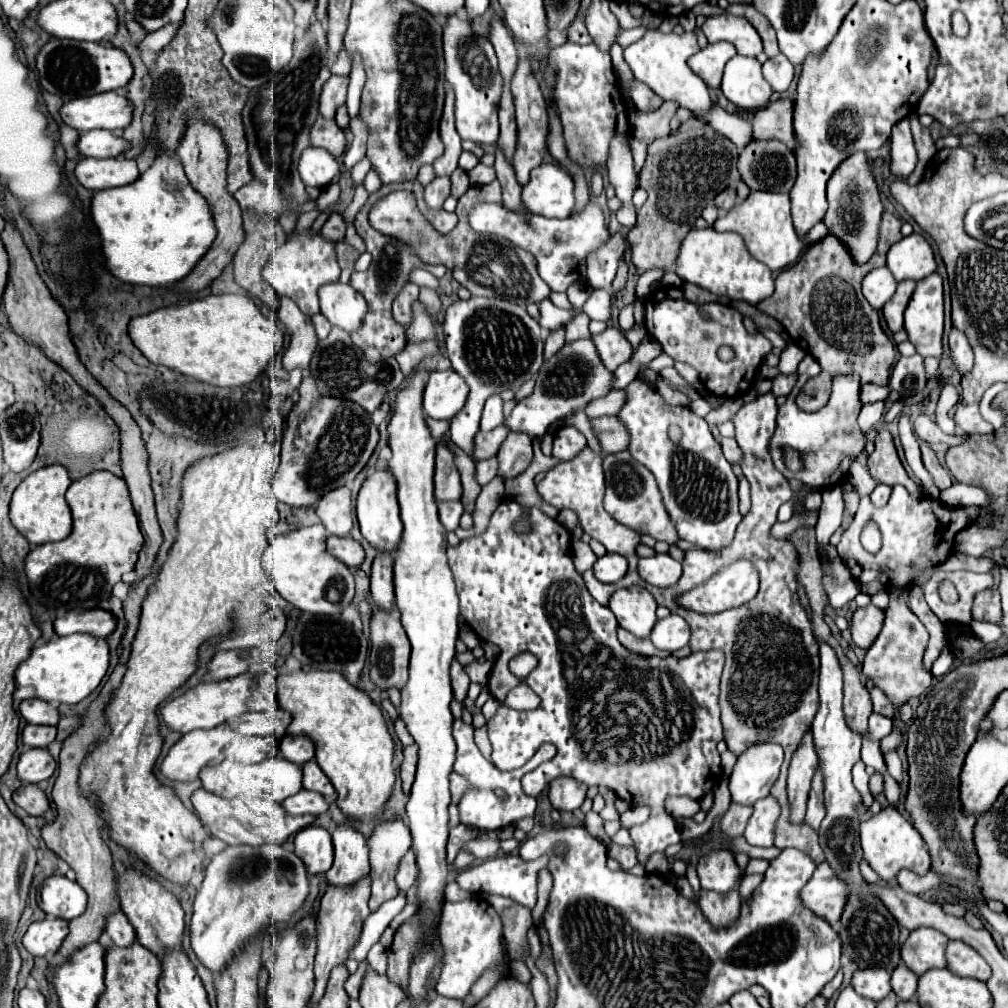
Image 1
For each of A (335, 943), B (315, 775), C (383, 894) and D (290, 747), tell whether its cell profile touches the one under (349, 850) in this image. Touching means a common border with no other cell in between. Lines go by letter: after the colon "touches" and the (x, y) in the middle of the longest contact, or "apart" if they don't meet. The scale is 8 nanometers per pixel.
A: touches (348, 884)
B: apart
C: touches (368, 856)
D: apart

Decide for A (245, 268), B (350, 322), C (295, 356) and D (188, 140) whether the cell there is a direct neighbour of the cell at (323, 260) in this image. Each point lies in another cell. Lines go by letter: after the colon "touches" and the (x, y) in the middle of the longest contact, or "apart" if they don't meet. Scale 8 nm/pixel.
A: touches (267, 264)
B: touches (318, 293)
C: touches (296, 305)
D: apart

